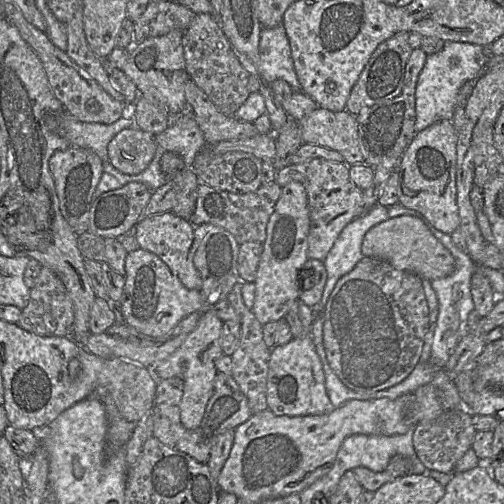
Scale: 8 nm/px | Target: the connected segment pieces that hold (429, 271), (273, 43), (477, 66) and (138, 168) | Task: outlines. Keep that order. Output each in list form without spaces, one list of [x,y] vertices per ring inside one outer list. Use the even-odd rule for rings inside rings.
[[[409,215],[389,218],[370,228],[364,235],[361,252],[364,257],[384,260],[398,270],[429,281],[449,276],[455,270],[455,259],[451,253],[421,219]]]
[[[283,23],[273,28],[261,29],[258,71],[267,85],[282,79],[291,86],[293,91],[301,91]]]
[[[445,41],[444,47],[437,53],[427,56],[418,76],[415,92],[415,131],[420,132],[440,120],[452,120],[459,105],[458,94],[463,85],[477,80],[487,72],[490,47],[471,43]]]
[[[135,126],[116,134],[107,146],[109,162],[121,173],[143,172],[156,152],[155,136]]]

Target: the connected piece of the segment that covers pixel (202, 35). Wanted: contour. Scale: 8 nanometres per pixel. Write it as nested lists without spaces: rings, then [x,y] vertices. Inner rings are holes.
[[[196,14],[184,32],[182,45],[189,78],[208,96],[220,112],[225,115],[234,115],[250,94],[247,86],[250,74],[242,67],[235,56],[229,41],[221,29],[218,19],[211,14]]]

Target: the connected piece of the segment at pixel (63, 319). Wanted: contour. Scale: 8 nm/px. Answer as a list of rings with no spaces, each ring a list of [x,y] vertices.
[[[41,267],[30,289],[28,304],[22,309],[16,324],[22,329],[40,336],[70,336],[73,333],[74,307],[60,278],[49,268]]]

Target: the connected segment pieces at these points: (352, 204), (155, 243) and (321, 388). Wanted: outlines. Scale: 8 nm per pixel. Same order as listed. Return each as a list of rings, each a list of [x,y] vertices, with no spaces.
[[[314,158],[300,164],[289,164],[276,172],[275,181],[280,187],[291,181],[300,182],[307,192],[310,217],[307,258],[324,261],[343,228],[365,213],[362,207],[363,191],[351,181],[346,163]]]
[[[172,211],[154,214],[139,220],[133,229],[139,248],[157,255],[172,274],[188,289],[200,290],[201,277],[190,260],[190,248],[194,240],[194,225]]]
[[[300,301],[298,314],[305,328],[305,336],[293,338],[287,344],[275,345],[271,348],[266,382],[266,402],[267,409],[275,416],[322,415],[335,408],[326,392],[323,367],[311,335],[315,312]]]

